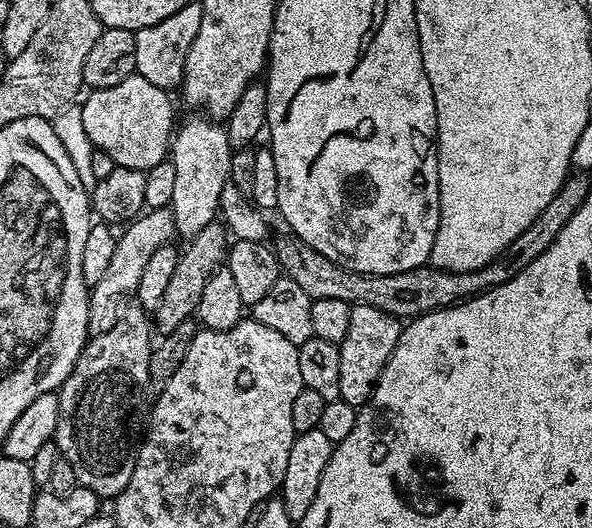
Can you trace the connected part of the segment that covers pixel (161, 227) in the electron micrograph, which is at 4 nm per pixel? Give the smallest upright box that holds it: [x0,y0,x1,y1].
[88,208,176,335]

